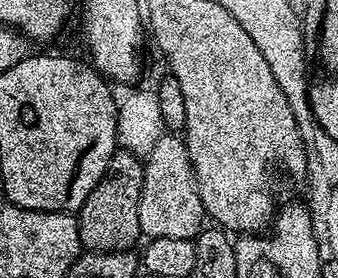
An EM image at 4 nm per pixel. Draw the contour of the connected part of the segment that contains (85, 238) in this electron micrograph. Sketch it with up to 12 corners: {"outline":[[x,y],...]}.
{"outline":[[117,148],[78,211],[80,244],[141,240],[144,161]]}

